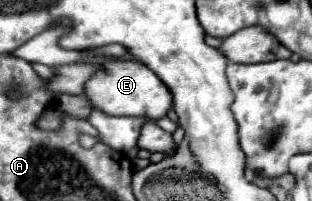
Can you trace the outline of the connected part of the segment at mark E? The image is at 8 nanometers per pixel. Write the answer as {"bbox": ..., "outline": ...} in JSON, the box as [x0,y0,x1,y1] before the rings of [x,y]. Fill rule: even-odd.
{"bbox":[86,61,172,121],"outline":[[[106,61],[86,83],[86,97],[92,107],[118,117],[146,117],[150,121],[162,119],[172,107],[172,93],[168,87],[150,71],[146,65],[138,61]]]}

